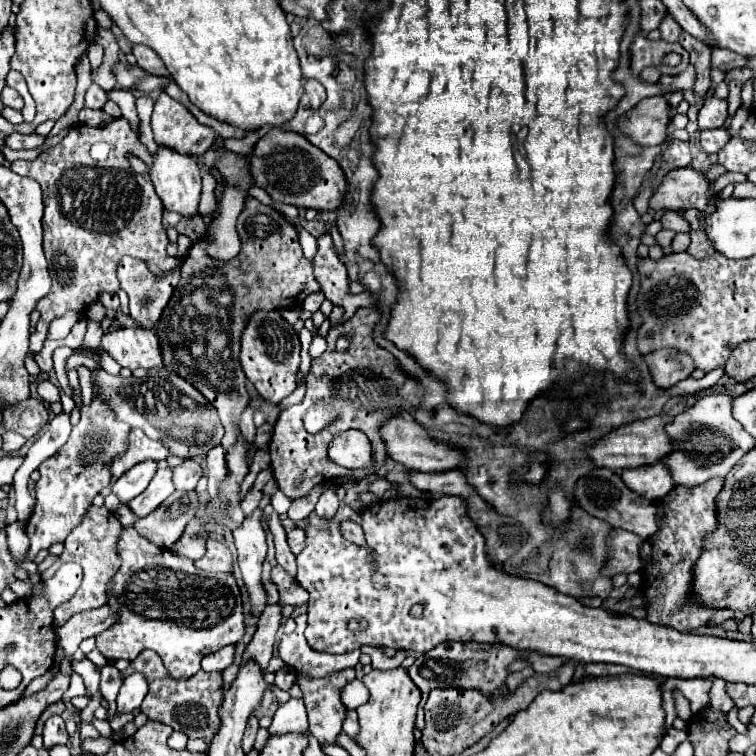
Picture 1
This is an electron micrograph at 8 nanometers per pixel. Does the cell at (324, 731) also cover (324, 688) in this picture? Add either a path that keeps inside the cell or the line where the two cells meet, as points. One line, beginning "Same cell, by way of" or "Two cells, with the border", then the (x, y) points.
Same cell, by way of (325, 731), (328, 703)

